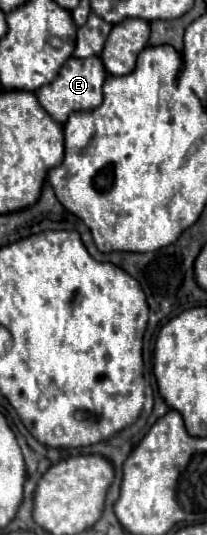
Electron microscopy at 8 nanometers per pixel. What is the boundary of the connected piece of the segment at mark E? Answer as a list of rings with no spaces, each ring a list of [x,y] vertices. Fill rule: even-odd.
[[[89,57],[89,59],[67,59],[67,63],[63,65],[63,69],[59,71],[57,79],[47,85],[47,87],[41,87],[35,95],[39,99],[39,103],[45,107],[45,111],[57,121],[57,123],[67,123],[67,117],[75,111],[91,111],[95,107],[99,107],[99,103],[103,101],[103,93],[101,93],[101,87],[103,87],[103,81],[105,81],[107,73],[105,73],[105,67],[101,63],[99,57]]]

